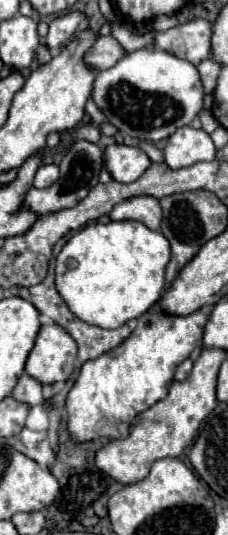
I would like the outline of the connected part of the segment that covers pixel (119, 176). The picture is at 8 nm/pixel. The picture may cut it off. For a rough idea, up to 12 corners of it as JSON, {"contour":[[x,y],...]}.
{"contour":[[109,145],[105,167],[115,181],[131,183],[149,165],[139,147]]}

